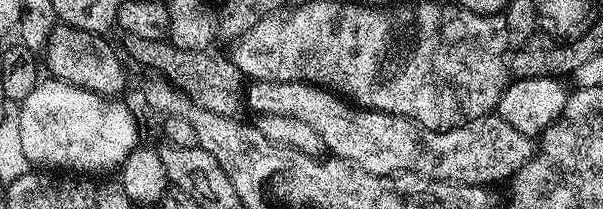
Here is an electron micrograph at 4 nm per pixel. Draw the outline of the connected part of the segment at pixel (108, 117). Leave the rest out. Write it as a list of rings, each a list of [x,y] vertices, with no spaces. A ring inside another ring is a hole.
[[[53,77],[43,78],[36,89],[21,100],[16,120],[27,164],[39,163],[42,166],[39,168],[57,169],[62,173],[98,173],[94,171],[121,168],[128,153],[140,143],[138,123],[122,101]]]

